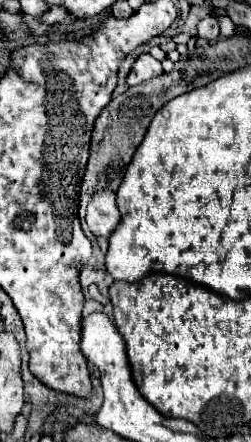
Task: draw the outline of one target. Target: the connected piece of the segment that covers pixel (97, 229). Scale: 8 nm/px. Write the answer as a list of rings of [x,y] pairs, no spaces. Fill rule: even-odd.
[[[110,189],[98,191],[92,195],[86,209],[86,223],[96,237],[110,237],[114,227],[120,221],[120,213],[116,207],[116,193]]]

